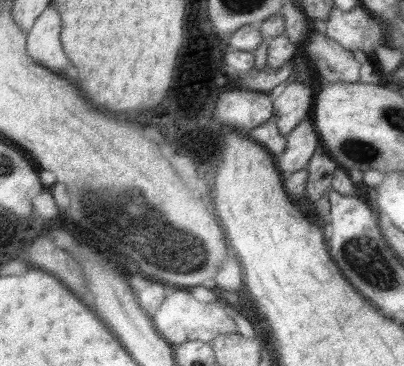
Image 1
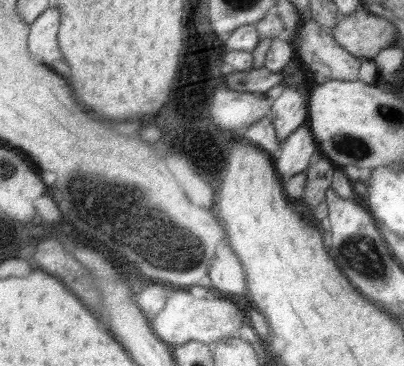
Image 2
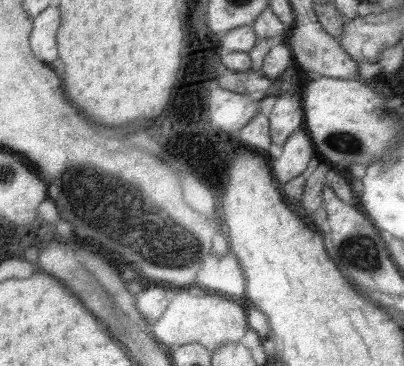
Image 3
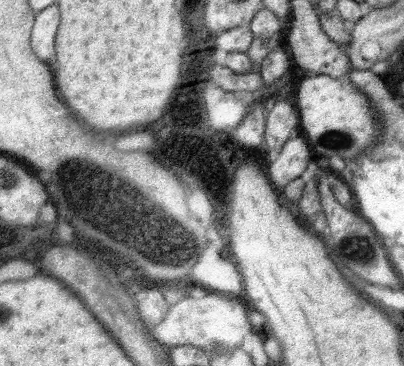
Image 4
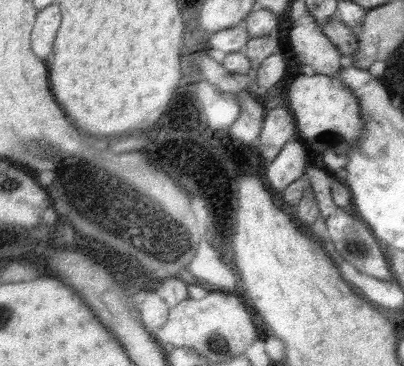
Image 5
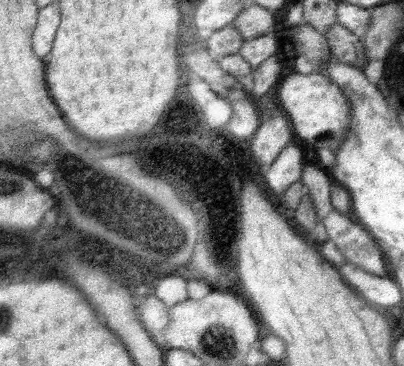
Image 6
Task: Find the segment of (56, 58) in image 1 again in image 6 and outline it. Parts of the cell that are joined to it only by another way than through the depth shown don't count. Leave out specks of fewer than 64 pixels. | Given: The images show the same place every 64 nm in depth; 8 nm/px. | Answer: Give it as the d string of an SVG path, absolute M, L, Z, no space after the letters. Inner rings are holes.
M49 4L45 8L39 10L39 16L37 16L37 26L33 30L33 52L35 56L43 58L49 54L49 50L53 48L53 36L55 36L55 30L57 30L57 24L59 24L59 10L57 10L57 4Z

